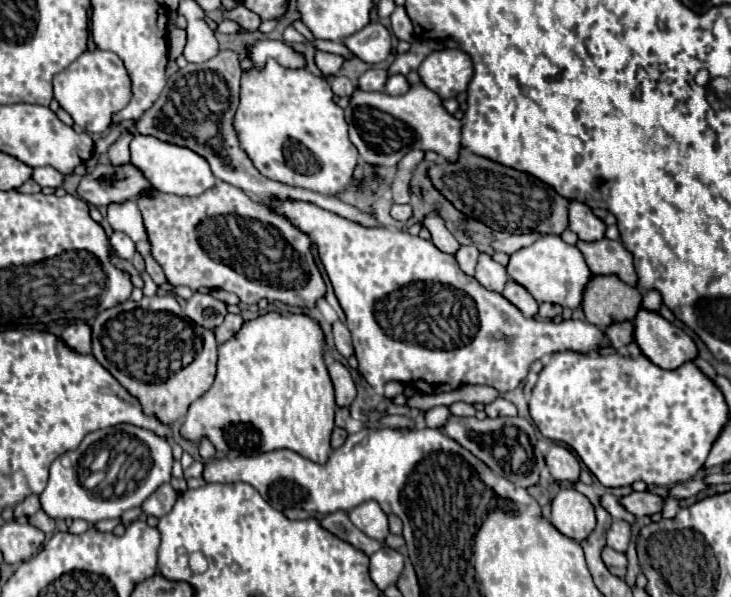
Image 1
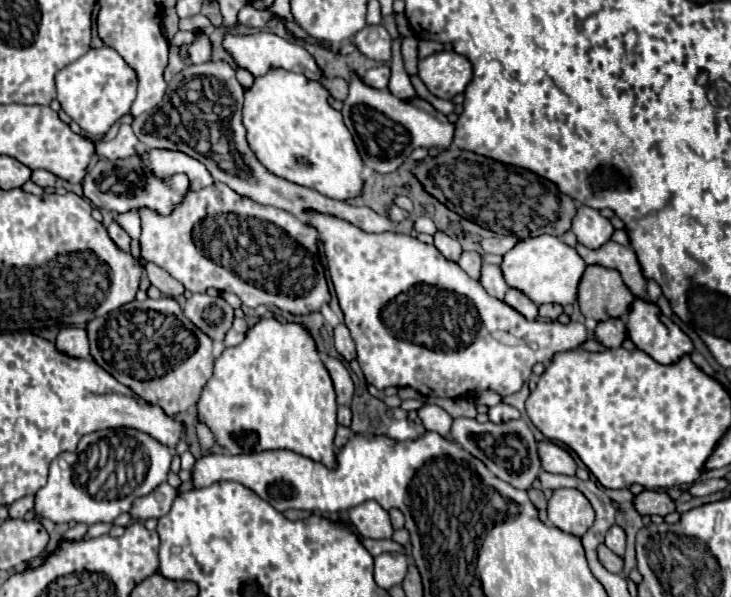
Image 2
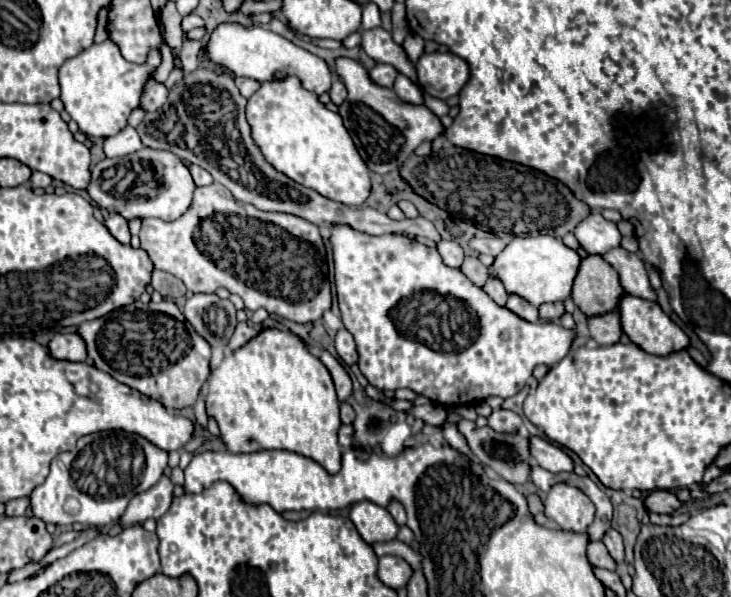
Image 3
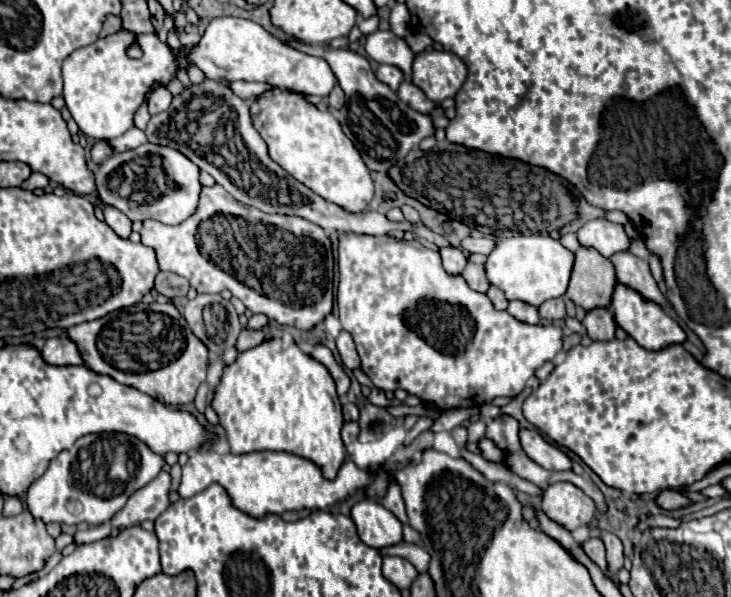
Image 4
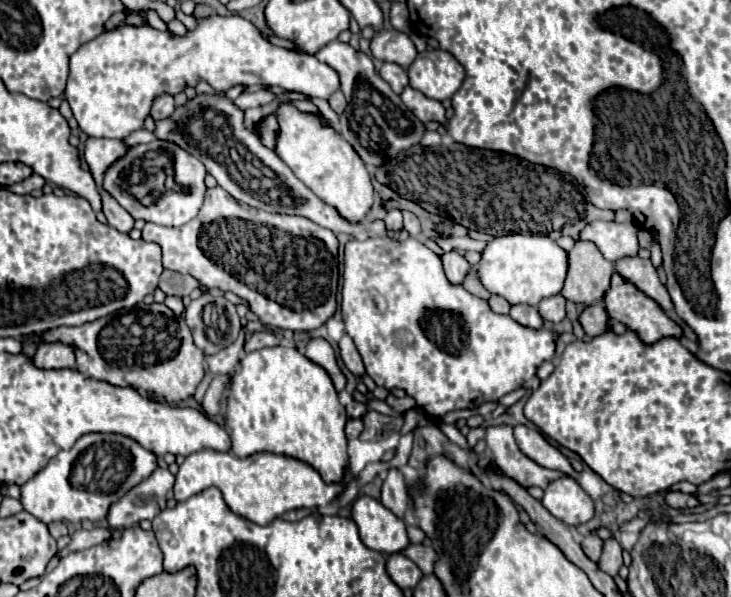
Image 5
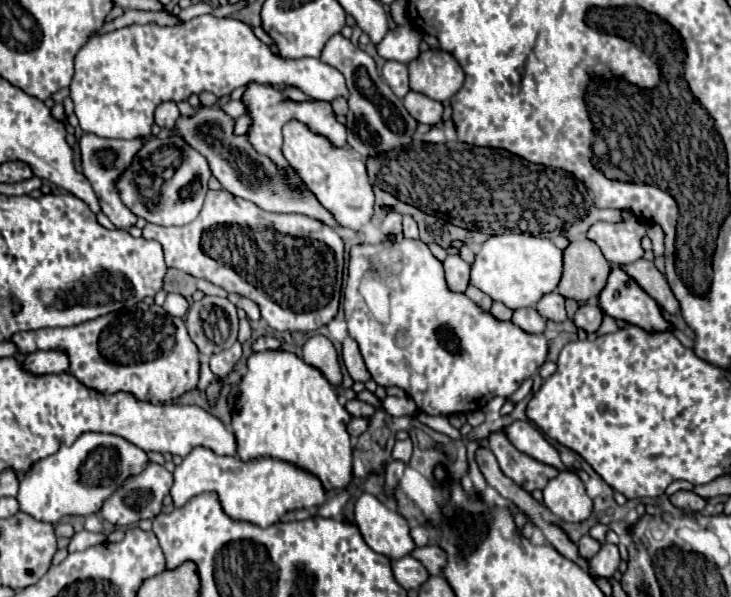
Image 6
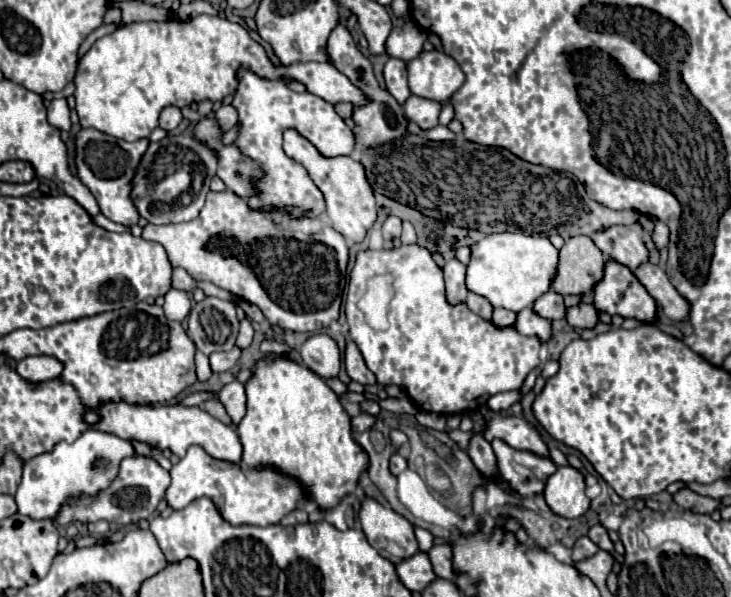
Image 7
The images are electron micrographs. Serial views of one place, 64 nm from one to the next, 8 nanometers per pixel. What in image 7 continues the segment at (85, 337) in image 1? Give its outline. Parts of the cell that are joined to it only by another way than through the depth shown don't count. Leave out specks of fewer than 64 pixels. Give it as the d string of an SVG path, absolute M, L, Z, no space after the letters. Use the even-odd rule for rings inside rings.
M28 356L18 362L16 372L32 382L42 382L42 380L52 380L58 378L62 372L64 364L56 360L54 356Z

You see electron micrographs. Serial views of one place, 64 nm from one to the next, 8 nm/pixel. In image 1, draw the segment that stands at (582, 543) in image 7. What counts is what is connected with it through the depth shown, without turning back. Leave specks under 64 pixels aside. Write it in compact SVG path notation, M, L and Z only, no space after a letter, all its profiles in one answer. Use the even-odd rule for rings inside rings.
M604 548L604 552L602 552L602 560L604 560L604 564L606 564L606 568L614 574L614 576L620 576L620 578L624 578L626 576L626 568L628 568L628 558L626 558L626 554L624 552L616 552L616 550L612 550L612 548Z

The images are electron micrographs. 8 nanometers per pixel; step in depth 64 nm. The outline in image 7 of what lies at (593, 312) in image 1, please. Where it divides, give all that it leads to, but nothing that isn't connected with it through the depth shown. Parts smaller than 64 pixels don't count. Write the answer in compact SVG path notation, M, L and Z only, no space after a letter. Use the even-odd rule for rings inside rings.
M588 236L570 238L560 250L558 276L552 288L562 294L588 294L604 278L604 254Z

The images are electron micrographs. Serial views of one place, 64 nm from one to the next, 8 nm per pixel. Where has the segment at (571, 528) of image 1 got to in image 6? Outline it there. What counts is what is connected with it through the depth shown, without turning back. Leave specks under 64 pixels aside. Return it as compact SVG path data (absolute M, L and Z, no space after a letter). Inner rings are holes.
M560 472L548 482L544 504L562 522L584 522L592 514L592 500L574 472Z

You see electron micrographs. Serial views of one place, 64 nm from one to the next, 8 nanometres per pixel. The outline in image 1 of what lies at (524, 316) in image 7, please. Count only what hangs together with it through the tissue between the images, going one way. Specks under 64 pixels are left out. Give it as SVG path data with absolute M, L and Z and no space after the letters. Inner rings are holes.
M508 280L502 294L504 294L504 298L510 300L524 316L528 316L528 318L536 316L536 312L538 312L538 302L530 296L530 292L528 292L522 284L516 284L514 280Z

